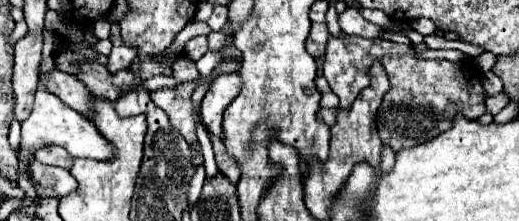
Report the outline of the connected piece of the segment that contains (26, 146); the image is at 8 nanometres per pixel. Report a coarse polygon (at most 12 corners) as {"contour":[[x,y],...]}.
{"contour":[[37,88],[21,122],[23,162],[45,144],[113,158],[89,118]]}

